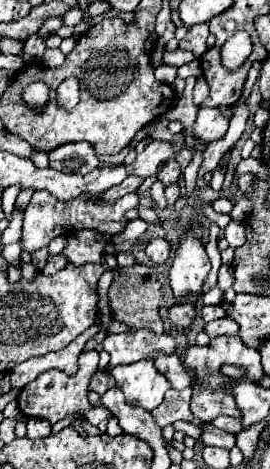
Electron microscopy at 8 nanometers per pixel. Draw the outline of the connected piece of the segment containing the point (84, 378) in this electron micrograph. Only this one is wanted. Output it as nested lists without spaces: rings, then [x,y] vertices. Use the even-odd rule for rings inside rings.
[[[90,350],[90,352],[80,354],[80,366],[78,366],[78,372],[74,376],[68,376],[62,370],[56,370],[56,368],[42,372],[36,380],[32,380],[30,384],[26,384],[22,388],[22,392],[18,396],[20,412],[26,414],[26,416],[32,416],[32,418],[44,418],[52,424],[70,416],[70,414],[74,414],[74,412],[80,412],[88,418],[88,422],[98,426],[102,420],[110,418],[112,414],[105,407],[91,406],[88,398],[86,398],[90,380],[92,380],[96,370],[98,370],[98,352]]]

